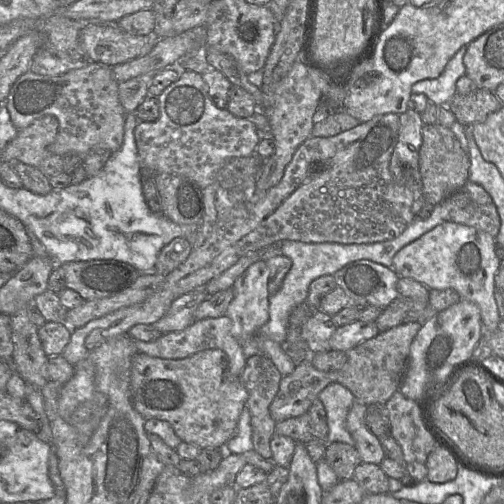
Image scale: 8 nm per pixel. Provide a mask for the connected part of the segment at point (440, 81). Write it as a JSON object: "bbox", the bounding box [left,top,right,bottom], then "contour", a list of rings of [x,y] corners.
{"bbox":[412,46,467,106],"contour":[[[462,46],[450,59],[443,73],[436,79],[425,79],[415,83],[412,94],[424,94],[430,102],[438,106],[447,106],[457,94],[456,83],[458,79],[466,75],[464,56],[467,46]]]}

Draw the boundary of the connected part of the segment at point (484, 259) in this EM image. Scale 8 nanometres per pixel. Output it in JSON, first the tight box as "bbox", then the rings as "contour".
{"bbox":[393,221,501,329],"contour":[[[444,221],[399,250],[393,258],[393,270],[399,277],[414,279],[428,289],[454,289],[461,299],[469,300],[479,307],[483,328],[494,329],[501,320],[494,297],[495,274],[501,262],[495,254],[495,245],[496,238],[482,230]]]}

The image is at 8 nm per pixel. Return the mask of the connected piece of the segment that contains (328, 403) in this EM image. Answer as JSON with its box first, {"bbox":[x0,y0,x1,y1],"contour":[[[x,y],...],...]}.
{"bbox":[318,383,356,445],"contour":[[[339,383],[327,385],[318,395],[327,417],[328,436],[326,444],[342,442],[354,445],[354,440],[346,429],[346,418],[356,401],[354,395]]]}

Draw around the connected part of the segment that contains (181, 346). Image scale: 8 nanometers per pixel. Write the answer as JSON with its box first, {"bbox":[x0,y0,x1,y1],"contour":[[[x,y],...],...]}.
{"bbox":[135,315,247,377],"contour":[[[224,315],[217,318],[197,320],[182,331],[163,334],[152,342],[135,341],[138,353],[162,359],[183,359],[204,350],[219,349],[228,356],[228,370],[234,377],[240,377],[247,358],[243,346],[232,335],[232,321]]]}

